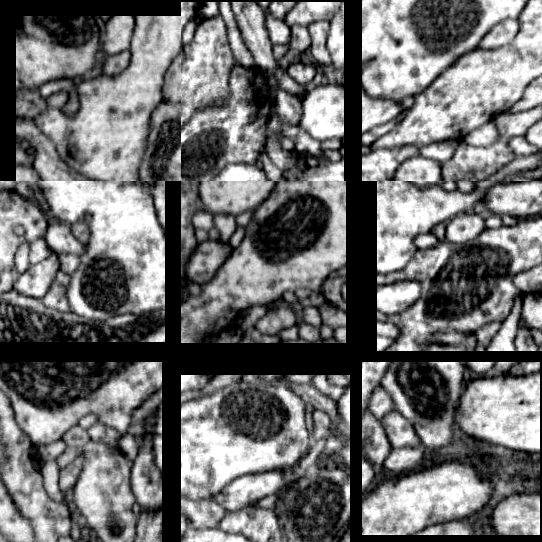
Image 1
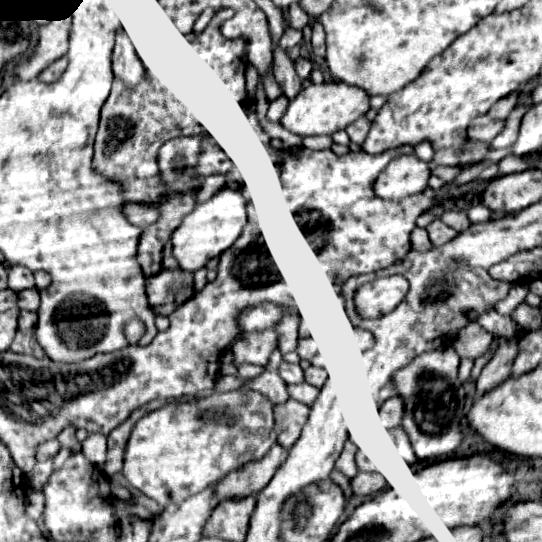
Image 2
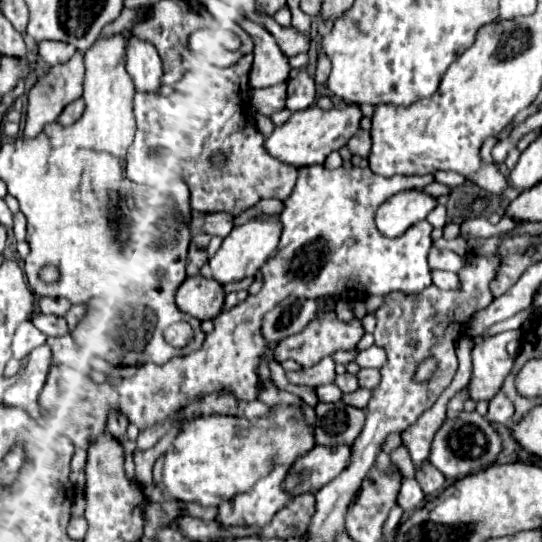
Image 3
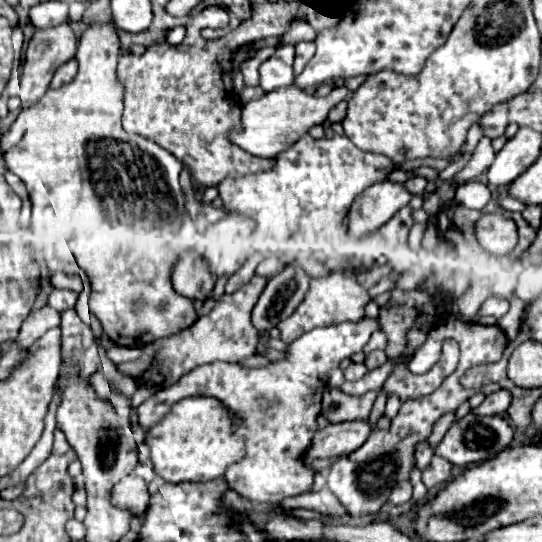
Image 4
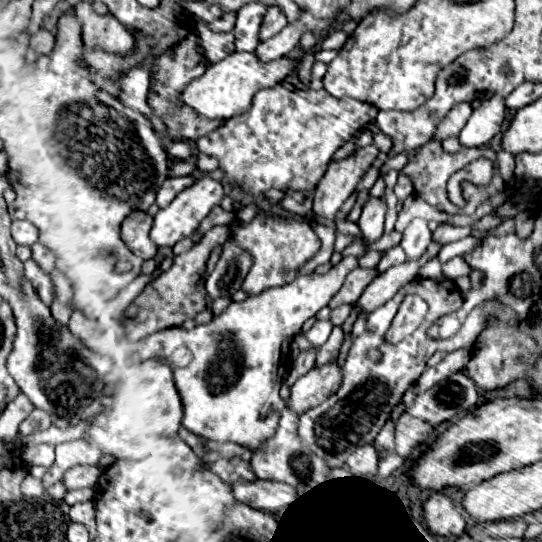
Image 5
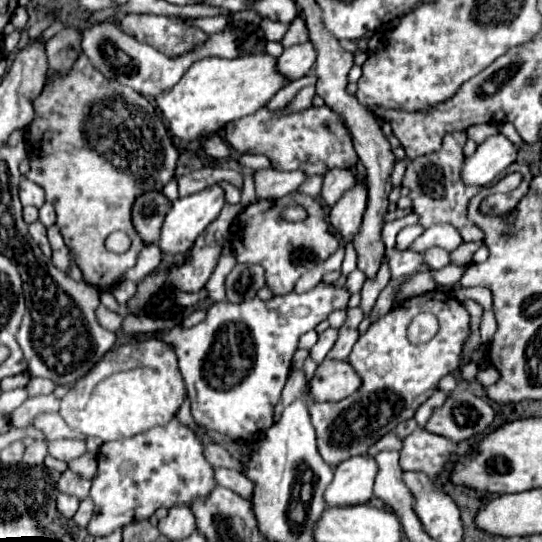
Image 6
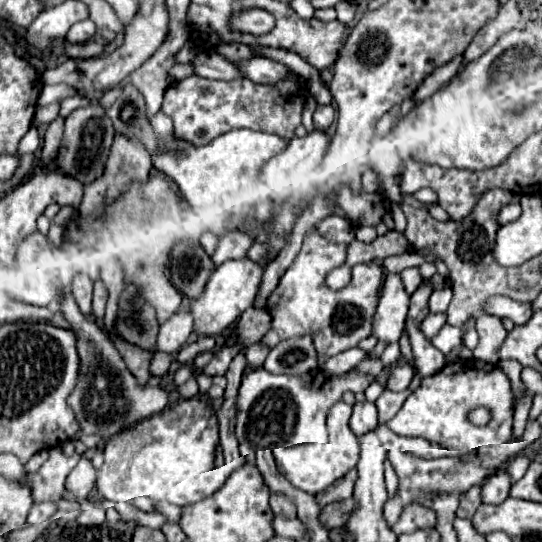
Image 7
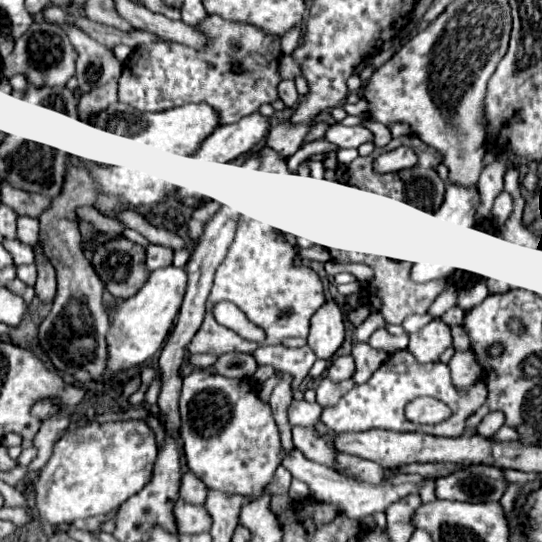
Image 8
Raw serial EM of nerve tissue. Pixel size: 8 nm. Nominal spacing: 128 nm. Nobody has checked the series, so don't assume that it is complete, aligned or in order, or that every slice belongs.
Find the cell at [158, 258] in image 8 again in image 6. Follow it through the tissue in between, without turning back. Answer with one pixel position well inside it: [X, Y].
[193, 183]

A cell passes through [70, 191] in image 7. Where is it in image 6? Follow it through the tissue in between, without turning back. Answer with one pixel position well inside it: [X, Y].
[10, 106]

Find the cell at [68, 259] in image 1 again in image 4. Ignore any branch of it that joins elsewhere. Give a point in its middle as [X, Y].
[61, 300]

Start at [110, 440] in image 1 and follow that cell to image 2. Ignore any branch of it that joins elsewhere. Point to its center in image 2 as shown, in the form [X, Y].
[67, 438]

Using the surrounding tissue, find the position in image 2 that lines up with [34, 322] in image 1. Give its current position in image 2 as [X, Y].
[9, 363]

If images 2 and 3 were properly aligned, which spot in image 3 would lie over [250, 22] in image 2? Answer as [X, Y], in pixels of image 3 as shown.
[248, 50]

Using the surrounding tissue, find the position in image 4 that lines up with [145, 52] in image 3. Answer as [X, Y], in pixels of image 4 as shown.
[138, 11]

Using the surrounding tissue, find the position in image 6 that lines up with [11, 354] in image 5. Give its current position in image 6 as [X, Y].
[13, 320]

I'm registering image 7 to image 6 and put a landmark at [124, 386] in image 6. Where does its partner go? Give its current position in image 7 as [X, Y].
[168, 451]

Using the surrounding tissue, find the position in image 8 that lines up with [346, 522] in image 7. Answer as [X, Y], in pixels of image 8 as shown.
[263, 523]

